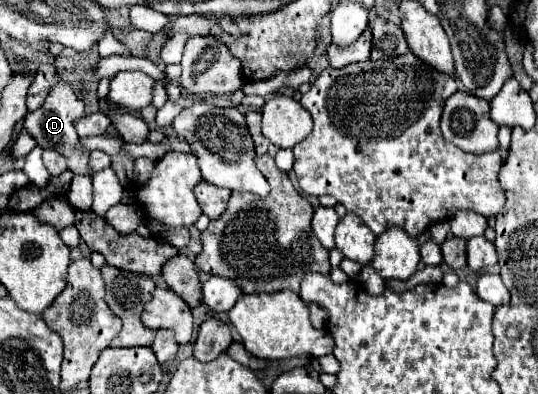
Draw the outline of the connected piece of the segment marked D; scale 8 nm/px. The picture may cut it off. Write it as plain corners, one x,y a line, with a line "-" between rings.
59,81
47,95
45,105
39,107
33,113
27,113
25,117
25,129
31,133
37,141
39,147
49,147
55,149
57,153
63,153
67,157
67,169
73,171
75,175
89,175
93,177
93,171
89,167
89,155
81,151
79,147
79,135
75,133
75,119
83,117
83,101
77,99
73,89
69,87
67,81

